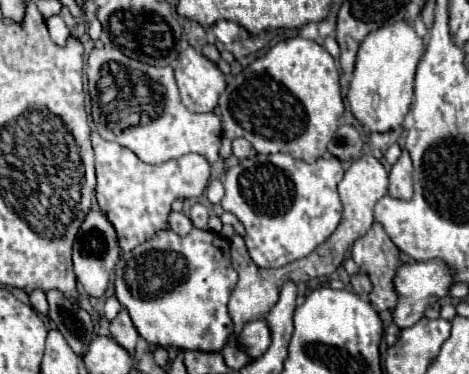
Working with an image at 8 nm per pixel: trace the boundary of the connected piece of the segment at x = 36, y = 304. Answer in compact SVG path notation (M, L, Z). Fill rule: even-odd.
M33 289L33 293L29 293L29 301L33 305L35 311L39 313L47 313L47 299L45 299L45 293L41 289Z

